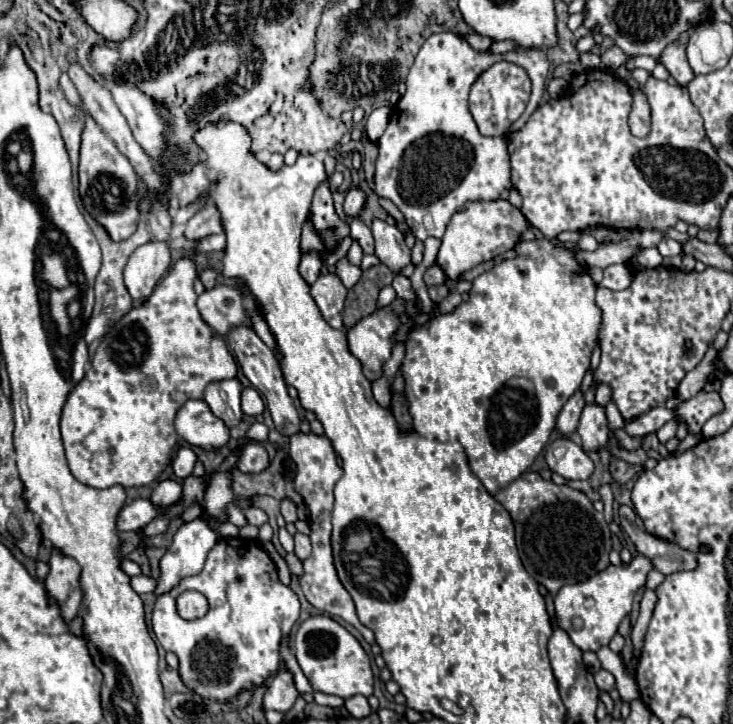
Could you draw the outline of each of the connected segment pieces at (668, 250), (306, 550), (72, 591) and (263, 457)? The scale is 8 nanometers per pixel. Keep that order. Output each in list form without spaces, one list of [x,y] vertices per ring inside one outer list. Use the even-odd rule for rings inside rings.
[[[667,237],[657,245],[657,249],[659,249],[659,253],[663,257],[677,257],[677,255],[681,255],[681,245],[677,241],[673,241],[673,239],[667,239]]]
[[[295,533],[295,555],[299,561],[305,561],[311,555],[311,541],[303,533]]]
[[[53,549],[51,553],[49,567],[51,571],[45,583],[47,591],[61,605],[65,621],[71,621],[81,605],[81,587],[79,587],[81,567],[73,557],[67,557],[57,549]]]
[[[249,441],[241,447],[239,459],[237,459],[237,469],[243,473],[261,473],[267,467],[267,451],[261,443]]]

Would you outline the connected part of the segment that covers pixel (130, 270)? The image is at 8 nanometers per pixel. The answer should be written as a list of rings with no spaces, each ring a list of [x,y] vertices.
[[[149,241],[141,245],[125,267],[125,285],[133,299],[143,301],[151,295],[157,281],[165,275],[171,263],[171,249],[167,241]]]

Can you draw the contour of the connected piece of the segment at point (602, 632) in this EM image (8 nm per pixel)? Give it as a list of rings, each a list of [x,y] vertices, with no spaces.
[[[635,555],[629,567],[613,567],[609,565],[605,571],[593,575],[591,579],[575,585],[565,585],[555,595],[555,615],[557,623],[567,631],[571,641],[581,651],[597,651],[599,647],[607,645],[611,637],[617,633],[621,619],[631,611],[633,595],[645,585],[647,573],[653,569],[653,563],[643,557]]]

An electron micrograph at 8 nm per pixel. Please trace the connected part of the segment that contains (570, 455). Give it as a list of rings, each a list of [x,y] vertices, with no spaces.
[[[567,437],[555,439],[545,449],[545,461],[551,471],[565,479],[587,479],[593,473],[593,461],[589,455]]]

